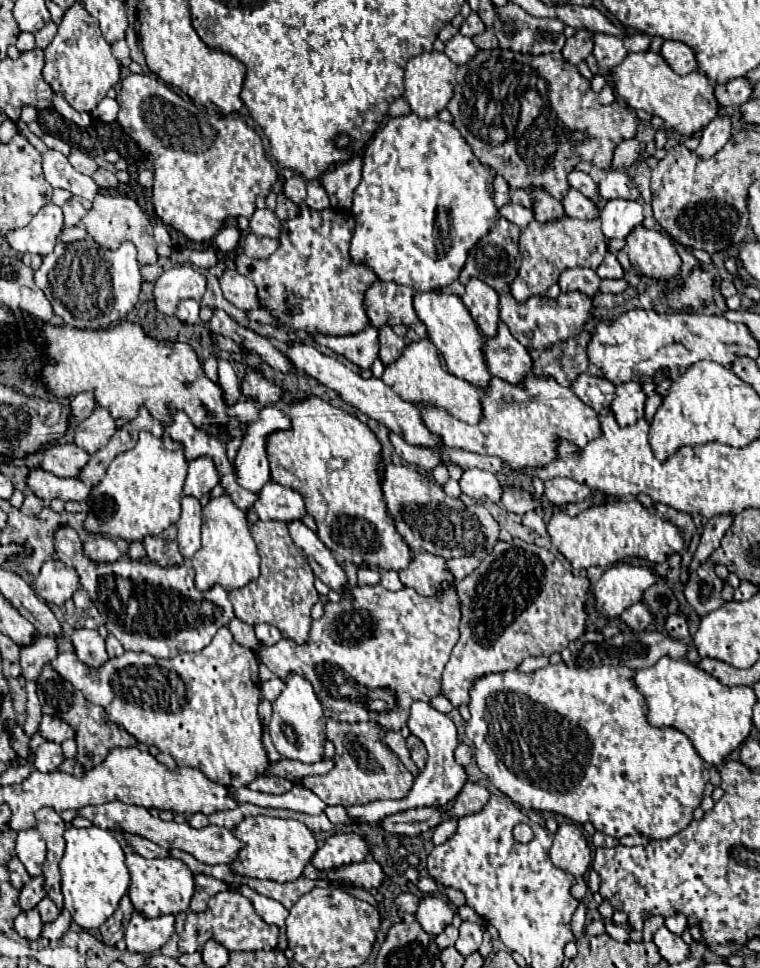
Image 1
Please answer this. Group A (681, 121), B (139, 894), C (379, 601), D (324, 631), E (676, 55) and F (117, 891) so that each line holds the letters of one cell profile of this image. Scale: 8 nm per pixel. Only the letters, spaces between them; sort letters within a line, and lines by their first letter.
A
B
C D
E
F

